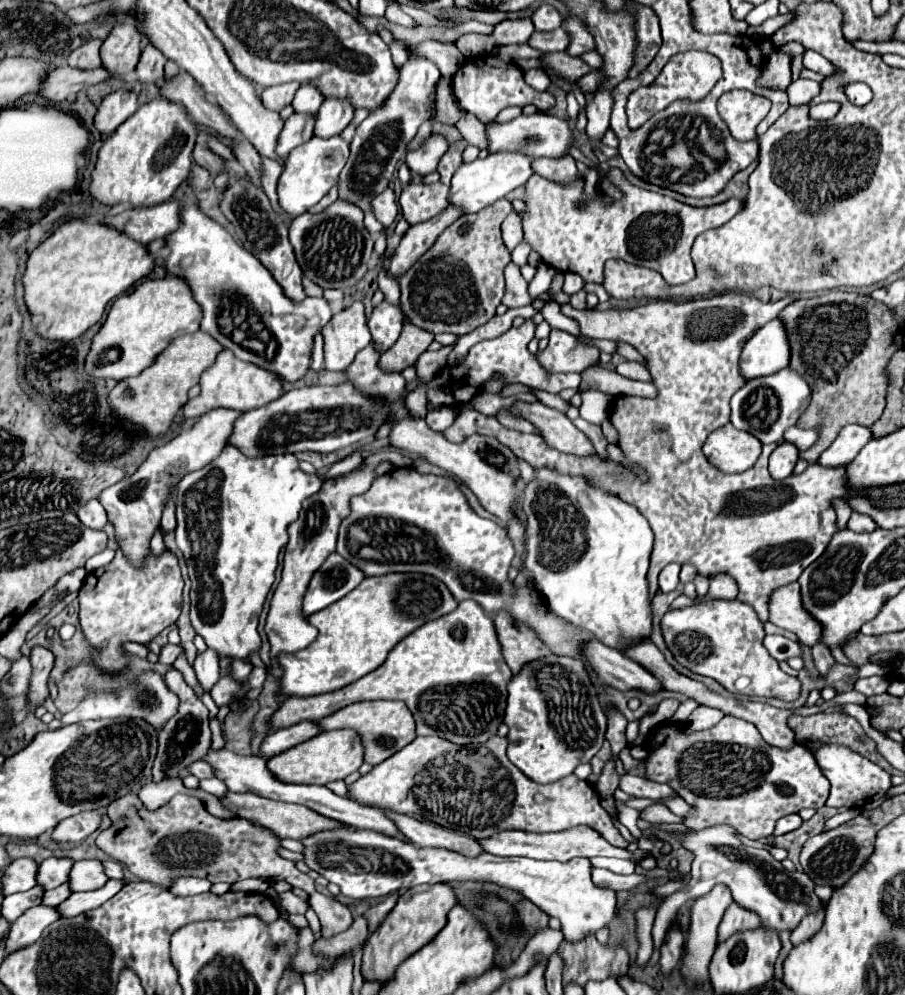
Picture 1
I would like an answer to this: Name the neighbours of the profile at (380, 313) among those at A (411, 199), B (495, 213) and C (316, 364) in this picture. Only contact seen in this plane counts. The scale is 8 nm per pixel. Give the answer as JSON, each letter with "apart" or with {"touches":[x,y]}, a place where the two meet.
{"A":"apart","B":{"touches":[402,312]},"C":"apart"}

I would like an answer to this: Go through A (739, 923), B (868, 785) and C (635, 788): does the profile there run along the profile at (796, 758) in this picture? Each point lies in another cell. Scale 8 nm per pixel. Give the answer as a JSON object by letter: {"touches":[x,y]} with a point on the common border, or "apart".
{"A":"apart","B":{"touches":[818,767]},"C":{"touches":[661,783]}}

